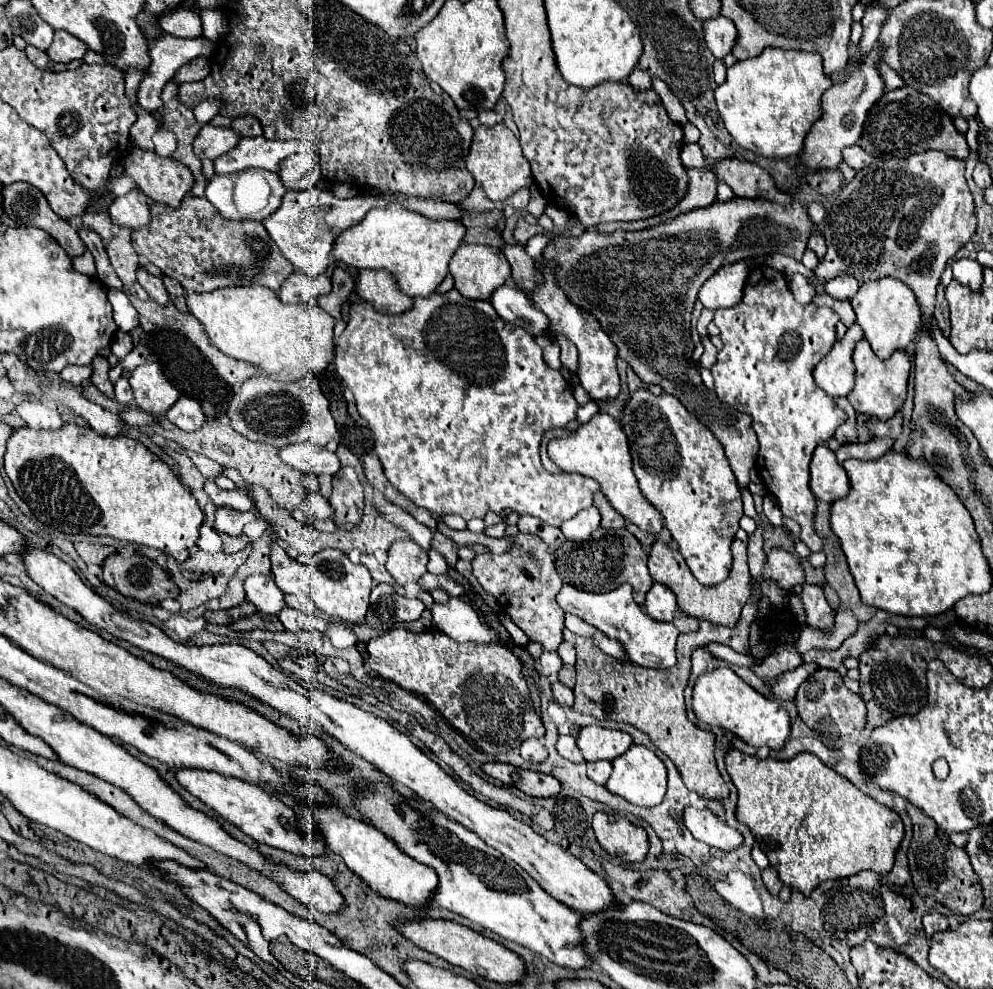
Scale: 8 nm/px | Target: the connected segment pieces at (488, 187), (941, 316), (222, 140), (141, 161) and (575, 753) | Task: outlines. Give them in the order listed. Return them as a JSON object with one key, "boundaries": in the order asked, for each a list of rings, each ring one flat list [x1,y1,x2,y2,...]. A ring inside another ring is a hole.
{"boundaries":[[[481,124,475,130,471,152,467,156,467,170,483,186,483,190,487,192,487,196,491,200,505,200,507,196,511,196,519,188,533,184,531,166,521,152,519,140,505,124,495,124,495,126,489,126,489,128]],[[937,286,937,308,935,308,935,318,937,318,939,330,943,332,943,336,949,336,949,308,947,308,945,292,943,292,941,286]],[[205,124,193,140,193,152,201,160,217,160,219,156,235,148,237,142,239,136,231,128,215,128,211,124]],[[131,148,131,152,127,154,127,158,125,158,125,176,131,176,147,198,151,198,153,202,163,202,171,208,179,208,183,196,193,186,193,176,191,176,187,166,179,164,173,158,159,158,155,152,141,150,141,148]],[[559,736,557,752,559,752,563,758,571,760,571,762,581,762,581,760,583,760,583,754,581,754,581,750,577,748,575,736]]]}

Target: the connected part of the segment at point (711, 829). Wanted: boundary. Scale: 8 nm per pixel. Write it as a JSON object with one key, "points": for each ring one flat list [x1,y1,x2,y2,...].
{"points":[[687,806,683,810,683,824,697,840,701,840,713,848,719,848,723,852,735,850,743,842,743,836,737,830,729,828,723,820,719,820,707,808,701,810,695,806]]}

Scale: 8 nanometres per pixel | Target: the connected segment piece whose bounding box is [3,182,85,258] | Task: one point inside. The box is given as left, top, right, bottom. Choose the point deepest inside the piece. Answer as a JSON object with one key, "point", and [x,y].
{"point":[25,204]}

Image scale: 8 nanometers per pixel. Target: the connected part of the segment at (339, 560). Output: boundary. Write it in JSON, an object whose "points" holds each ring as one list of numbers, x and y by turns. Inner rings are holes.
{"points":[[278,537,278,541,277,543,285,550,285,554,287,554,287,556,289,556,289,558,291,558,291,560,295,560,295,562,299,562,299,564,301,564,301,570,299,570,299,580,297,580,297,582,299,582,299,584,297,584,297,590,295,590,295,594,290,594,290,595,297,595,299,593,309,593,309,596,311,596,311,598,313,598,313,602,315,602,315,604,317,604,317,606,319,606,319,608,321,608,321,610,323,610,323,612,325,612,325,614,329,614,329,616,331,616,331,618,337,618,337,620,343,620,343,622,349,622,349,624,357,624,357,622,363,622,363,620,365,620,365,612,367,612,367,608,369,608,369,594,371,594,371,588,373,588,373,582,371,582,371,574,369,574,369,570,367,570,367,568,365,568,365,566,363,566,363,564,353,564,353,562,351,562,351,560,349,560,349,558,347,558,347,554,343,554,343,552,337,552,337,550,335,550,335,548,327,548,327,550,321,550,321,552,317,552,317,554,313,554,313,556,305,556,305,554,299,554,299,553,303,553,301,552,301,550,297,550,297,548,295,548,295,546,293,546,293,544,289,544,289,542,287,542,287,540,283,540,283,538,279,538]]}

